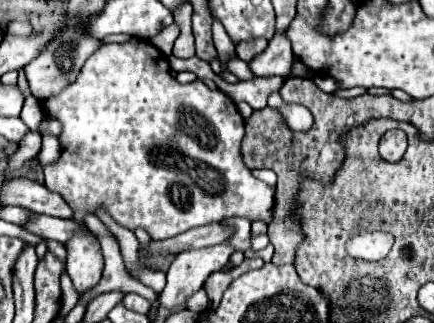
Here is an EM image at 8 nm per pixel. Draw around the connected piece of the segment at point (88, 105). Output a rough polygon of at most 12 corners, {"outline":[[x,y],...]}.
{"outline":[[110,43],[44,107],[46,187],[152,239],[270,223],[236,103]]}

